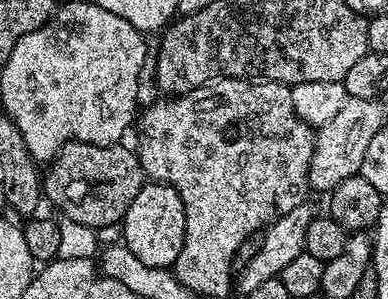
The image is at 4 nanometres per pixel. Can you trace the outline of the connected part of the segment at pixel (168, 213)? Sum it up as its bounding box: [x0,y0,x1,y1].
[121,181,184,270]

